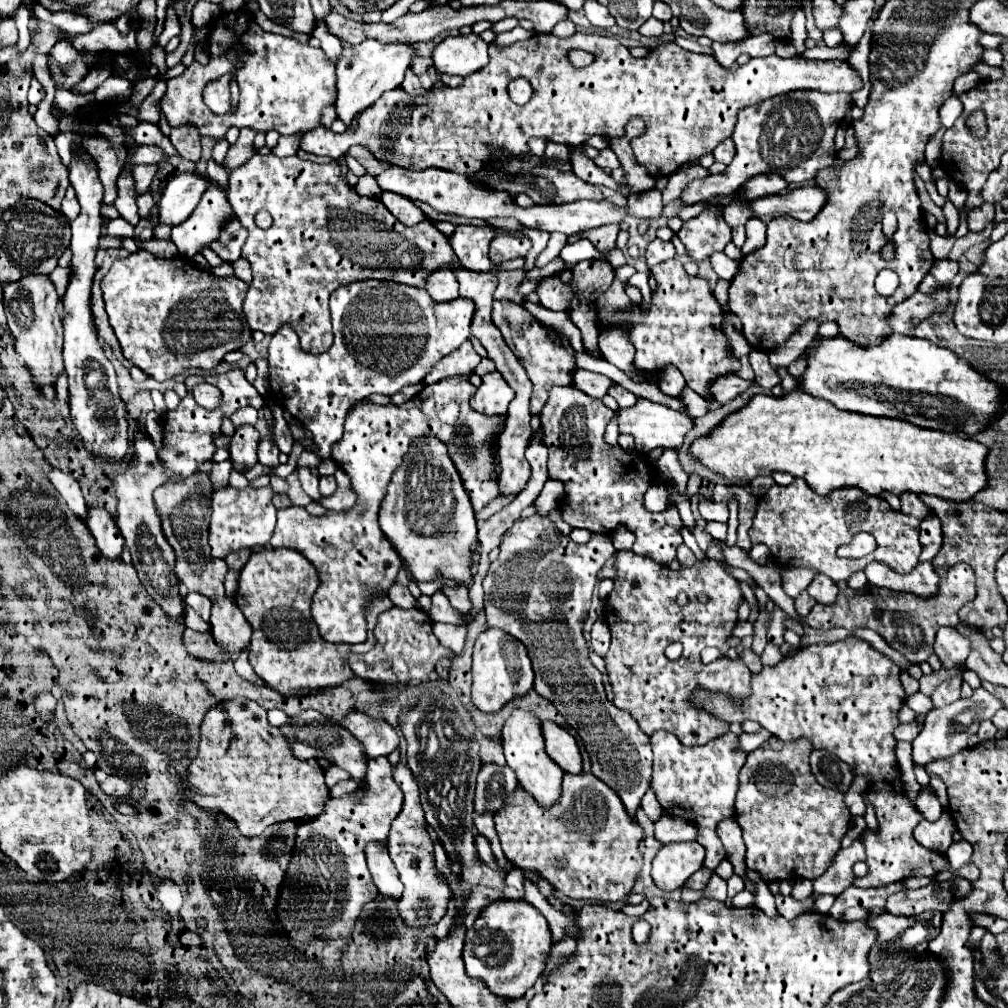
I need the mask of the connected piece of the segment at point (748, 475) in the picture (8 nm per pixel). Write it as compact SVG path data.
M791 392L783 398L775 398L775 396L755 396L745 408L737 410L735 414L731 414L721 426L717 426L707 438L699 438L693 442L691 446L691 454L703 462L705 466L709 466L713 472L717 474L723 474L727 480L753 480L757 476L771 476L775 470L779 472L787 472L795 478L801 478L809 484L809 488L813 488L817 494L829 494L837 488L859 488L861 492L869 494L869 496L885 496L887 492L895 494L895 496L901 496L905 492L913 492L913 494L929 494L929 496L937 496L937 498L943 498L943 500L973 500L973 496L985 488L987 484L987 476L985 476L985 456L989 454L989 450L979 444L977 440L973 438L965 438L965 436L959 436L959 434L947 434L947 432L939 432L939 430L925 430L925 428L919 428L919 426L913 426L913 424L905 424L905 420L895 420L895 418L877 418L877 416L867 416L867 414L857 414L857 412L847 412L847 410L839 410L835 408L833 404L829 404L827 400L817 400L815 396L809 396L807 392Z

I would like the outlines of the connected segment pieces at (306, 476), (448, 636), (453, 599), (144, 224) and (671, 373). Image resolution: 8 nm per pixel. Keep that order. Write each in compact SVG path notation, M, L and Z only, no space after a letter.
M299 468L299 480L301 480L301 486L303 486L303 490L315 500L315 502L319 502L321 500L321 494L319 494L319 478L317 476L313 476L311 472L309 472L309 468Z
M435 622L433 624L433 634L437 636L437 640L453 650L455 654L459 654L463 650L463 644L465 644L465 634L467 634L467 628L465 626L453 626L453 624L439 624Z
M459 586L459 588L445 588L443 590L445 592L445 596L449 598L449 602L457 608L457 610L461 610L461 612L471 612L473 610L473 604L471 604L471 600L469 600L469 590L465 588L465 586Z
M155 204L149 212L147 218L141 218L141 222L135 226L135 236L139 240L149 240L153 238L153 228L159 226L159 206Z
M667 366L661 374L659 374L659 388L663 394L667 396L681 396L685 390L685 378L681 376L681 372L677 372L675 366Z

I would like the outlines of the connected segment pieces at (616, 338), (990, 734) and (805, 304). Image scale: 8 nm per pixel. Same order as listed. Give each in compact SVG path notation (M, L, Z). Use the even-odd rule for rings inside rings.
M615 328L615 330L607 330L605 334L601 334L599 336L599 348L601 348L601 354L607 362L611 362L619 370L623 370L631 380L643 382L643 376L633 366L635 348L629 342L625 328Z
M983 720L983 722L979 724L977 736L979 736L979 740L993 740L993 738L995 738L995 732L997 732L995 724L993 724L991 720Z
M879 20L873 22L873 46L869 54L871 62L871 96L865 106L865 114L855 122L855 138L859 142L857 158L845 162L843 168L833 170L825 168L817 174L817 184L827 190L827 204L811 222L799 222L791 216L775 218L767 224L767 244L747 254L739 272L731 280L729 288L729 306L739 316L743 324L743 336L755 350L773 350L789 340L793 332L797 332L803 322L833 320L839 326L839 334L851 340L853 344L869 346L881 344L885 336L891 336L893 330L885 324L889 312L893 312L893 304L907 300L917 292L921 280L931 270L935 258L929 248L929 234L923 222L919 196L913 186L915 164L923 162L925 146L931 134L941 128L939 106L951 96L953 82L957 76L971 70L973 64L979 62L983 48L979 46L979 38L983 32L967 22L943 24L943 32L937 32L933 38L925 38L925 44L911 44L909 36L901 36L901 40L889 40L889 28L879 26ZM885 212L895 212L899 220L899 228L895 232L895 272L901 278L901 284L893 296L881 296L875 290L875 276L883 268L891 268L891 262L883 260L881 250L887 244L887 238L881 230L881 218ZM747 294L753 294L751 304L747 304Z

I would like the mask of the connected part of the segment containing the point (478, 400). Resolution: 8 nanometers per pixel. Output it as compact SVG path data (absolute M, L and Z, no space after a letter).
M499 372L483 376L483 384L471 398L471 408L487 416L507 416L507 406L515 398L511 386L503 380Z

